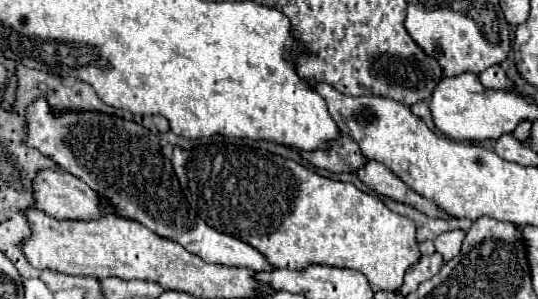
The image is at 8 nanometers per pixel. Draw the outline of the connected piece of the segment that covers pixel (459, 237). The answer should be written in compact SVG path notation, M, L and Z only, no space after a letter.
M451 230L451 232L445 232L435 238L435 248L437 248L437 252L443 254L445 262L449 262L451 258L455 258L459 254L463 238L465 238L463 230Z

